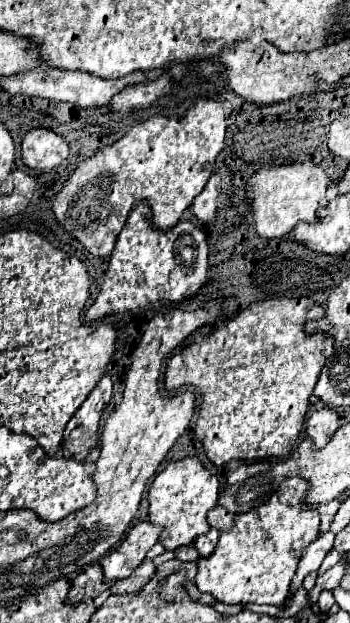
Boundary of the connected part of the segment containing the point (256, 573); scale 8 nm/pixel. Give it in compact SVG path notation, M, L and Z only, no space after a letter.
M288 478L280 484L274 496L244 514L234 518L234 528L220 534L216 550L208 558L198 558L196 586L222 604L274 604L282 606L290 580L296 574L302 550L314 542L320 526L316 510L304 502L308 484L302 478Z

